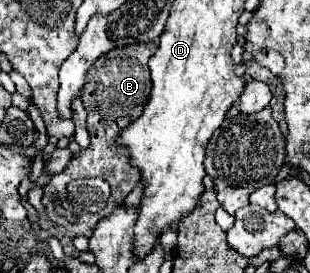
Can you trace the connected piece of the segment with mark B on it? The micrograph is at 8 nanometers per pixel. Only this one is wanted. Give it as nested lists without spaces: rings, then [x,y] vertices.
[[[144,42],[144,44],[128,44],[122,48],[114,48],[108,54],[100,56],[94,66],[88,70],[86,74],[86,84],[84,84],[84,92],[82,92],[82,104],[88,112],[88,132],[90,132],[90,146],[86,150],[82,150],[78,156],[72,158],[72,162],[66,166],[64,172],[52,176],[52,180],[44,186],[44,206],[48,216],[58,224],[58,212],[56,206],[52,202],[52,198],[56,198],[56,194],[60,192],[64,196],[64,188],[70,180],[76,178],[92,178],[92,176],[100,176],[104,178],[110,188],[112,188],[112,196],[106,202],[108,208],[98,212],[98,220],[106,214],[112,212],[112,208],[120,202],[124,202],[124,198],[132,192],[132,188],[136,186],[136,182],[140,180],[140,168],[134,168],[130,164],[130,156],[128,156],[128,148],[118,144],[118,136],[120,132],[132,124],[136,118],[142,116],[142,110],[150,98],[150,90],[152,90],[152,82],[150,82],[150,70],[148,70],[148,58],[156,52],[156,44],[154,42]]]

